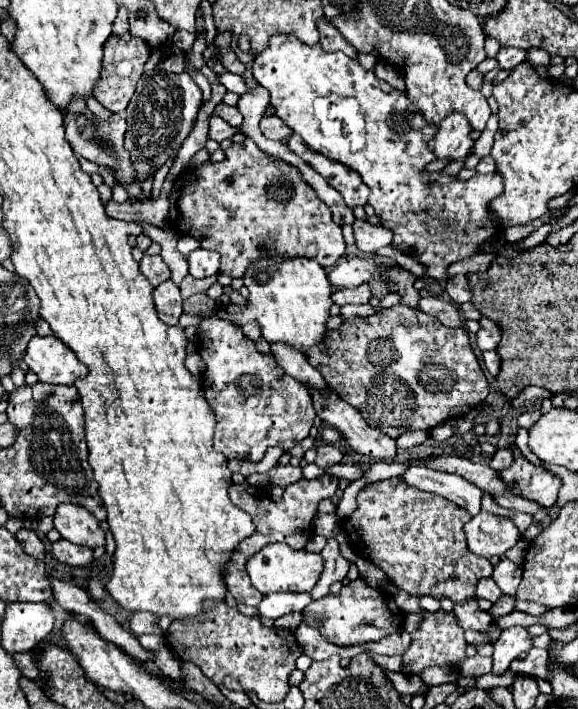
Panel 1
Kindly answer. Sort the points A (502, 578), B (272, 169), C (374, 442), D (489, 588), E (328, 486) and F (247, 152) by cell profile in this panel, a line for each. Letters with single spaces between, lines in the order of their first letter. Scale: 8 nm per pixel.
A
B F
C
D
E

